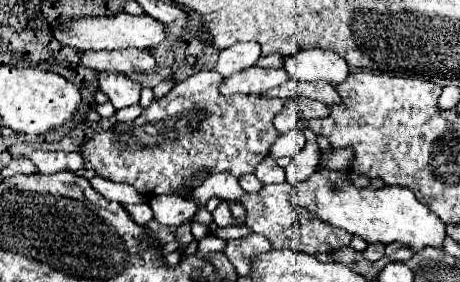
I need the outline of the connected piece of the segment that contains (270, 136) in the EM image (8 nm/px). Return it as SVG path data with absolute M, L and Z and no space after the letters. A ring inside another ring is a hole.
M197 71L185 81L177 83L165 97L155 99L143 113L133 121L121 121L109 131L97 133L89 141L79 145L85 161L85 169L93 169L99 177L133 185L141 195L173 193L183 177L195 175L197 171L229 171L235 177L255 173L255 167L265 159L269 147L275 143L279 133L269 123L271 101L265 97L245 97L231 95L223 97L217 87L221 85L221 75L215 71Z

